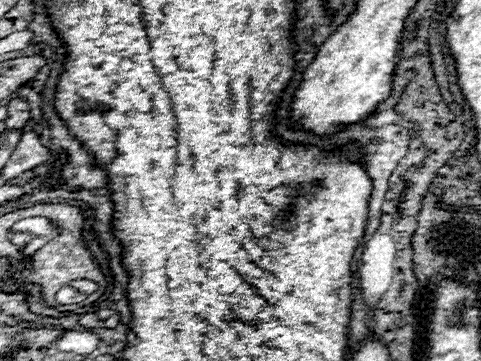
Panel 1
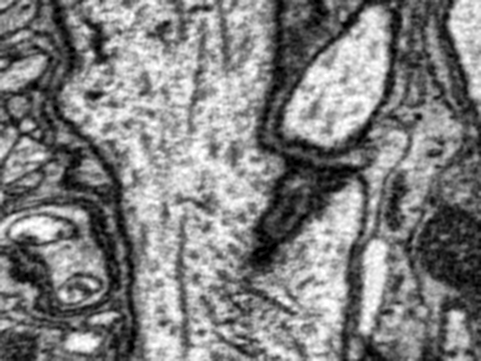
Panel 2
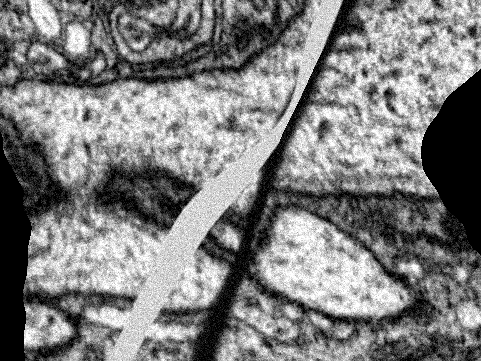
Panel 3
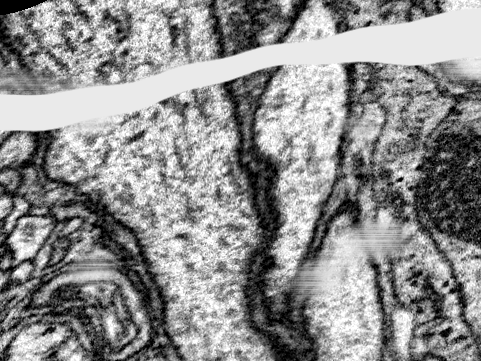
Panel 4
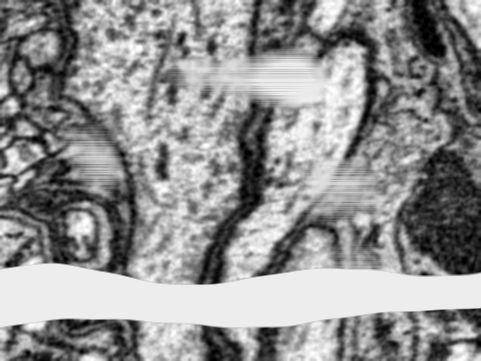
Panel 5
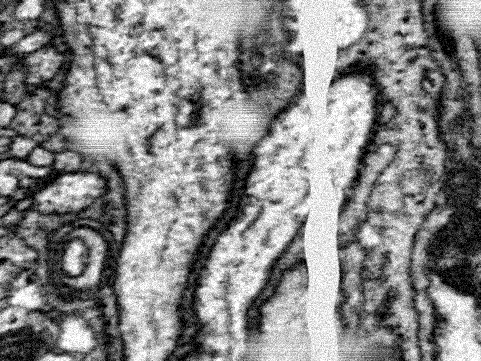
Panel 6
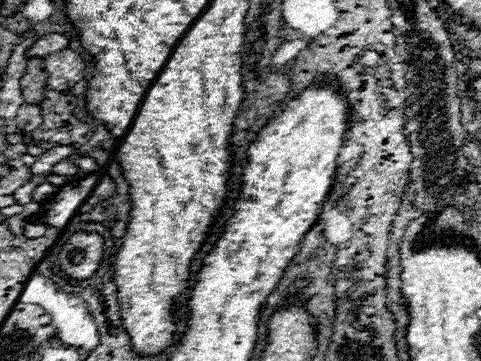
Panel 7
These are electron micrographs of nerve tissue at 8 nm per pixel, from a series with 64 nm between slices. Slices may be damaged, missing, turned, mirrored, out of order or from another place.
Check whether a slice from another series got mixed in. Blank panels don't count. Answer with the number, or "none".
none

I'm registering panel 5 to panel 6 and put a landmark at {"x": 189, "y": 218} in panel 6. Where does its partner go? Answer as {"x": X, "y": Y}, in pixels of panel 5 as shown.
{"x": 197, "y": 208}

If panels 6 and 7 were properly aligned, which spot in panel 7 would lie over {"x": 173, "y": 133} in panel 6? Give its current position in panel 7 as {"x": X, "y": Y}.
{"x": 174, "y": 128}

